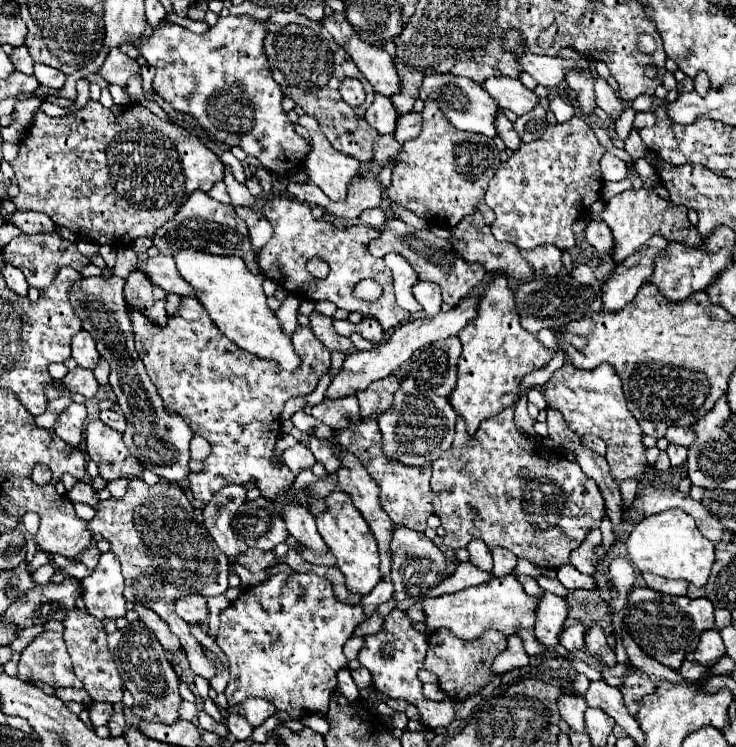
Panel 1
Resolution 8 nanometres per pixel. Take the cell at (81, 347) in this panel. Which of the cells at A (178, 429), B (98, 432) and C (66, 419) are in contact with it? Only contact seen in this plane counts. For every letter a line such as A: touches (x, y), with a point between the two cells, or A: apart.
A: touches (94, 341)
B: apart
C: apart

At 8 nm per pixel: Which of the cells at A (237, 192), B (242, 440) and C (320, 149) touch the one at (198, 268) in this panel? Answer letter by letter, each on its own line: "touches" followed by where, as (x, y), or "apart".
A: apart
B: touches (249, 351)
C: apart

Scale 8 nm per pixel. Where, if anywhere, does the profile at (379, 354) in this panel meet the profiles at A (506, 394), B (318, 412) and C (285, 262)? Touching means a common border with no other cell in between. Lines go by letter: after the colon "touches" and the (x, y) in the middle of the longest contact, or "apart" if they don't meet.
A: touches (474, 316)
B: touches (340, 398)
C: touches (403, 324)

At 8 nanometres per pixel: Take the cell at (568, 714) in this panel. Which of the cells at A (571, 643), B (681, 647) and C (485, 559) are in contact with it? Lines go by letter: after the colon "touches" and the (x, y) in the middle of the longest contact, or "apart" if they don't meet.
A: apart
B: apart
C: apart

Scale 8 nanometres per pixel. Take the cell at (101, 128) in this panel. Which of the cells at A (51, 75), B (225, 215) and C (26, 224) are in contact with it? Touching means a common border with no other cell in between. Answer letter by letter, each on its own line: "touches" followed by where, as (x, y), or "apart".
A: apart
B: touches (178, 209)
C: touches (41, 212)

